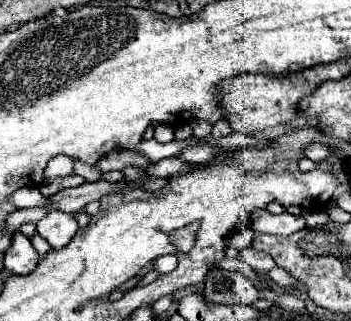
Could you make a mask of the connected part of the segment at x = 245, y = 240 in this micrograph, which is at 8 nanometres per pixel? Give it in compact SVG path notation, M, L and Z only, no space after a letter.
M243 228L243 230L239 230L233 238L229 238L227 244L233 246L237 252L241 252L241 250L245 250L245 248L251 246L253 236L255 236L255 232L251 232L251 228Z

